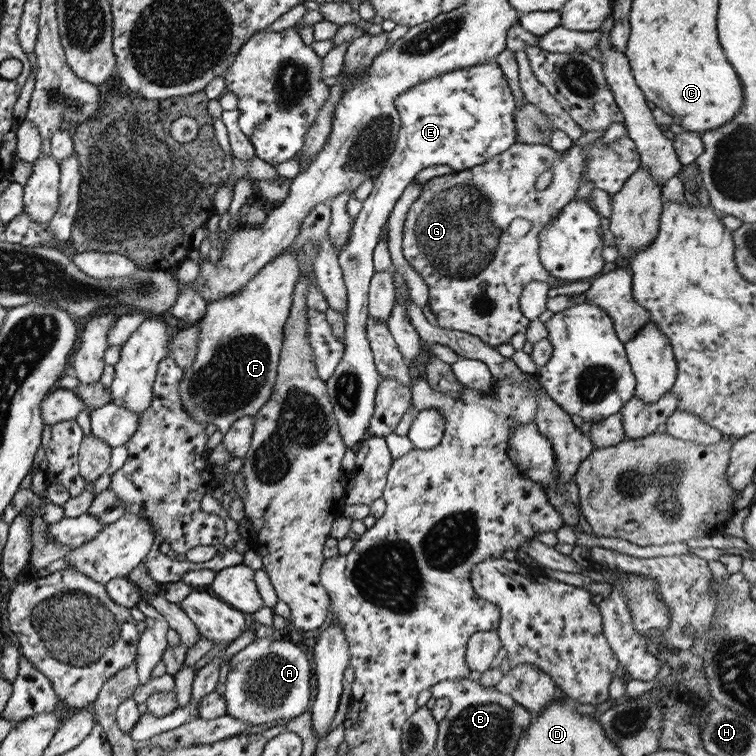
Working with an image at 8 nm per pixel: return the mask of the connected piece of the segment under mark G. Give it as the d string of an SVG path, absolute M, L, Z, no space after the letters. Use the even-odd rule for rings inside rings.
M516 142L503 154L446 176L431 178L421 189L421 195L408 211L404 223L403 255L408 264L424 279L429 290L429 310L440 328L466 332L477 336L487 346L497 348L517 332L525 333L530 319L520 310L522 289L530 281L551 284L555 277L541 265L539 259L539 234L546 225L561 213L581 186L581 179L588 179L584 148L581 143L560 154L544 144ZM550 170L553 177L543 190L536 189L536 180L542 172ZM514 218L526 218L531 222L529 232L519 238L508 233Z

